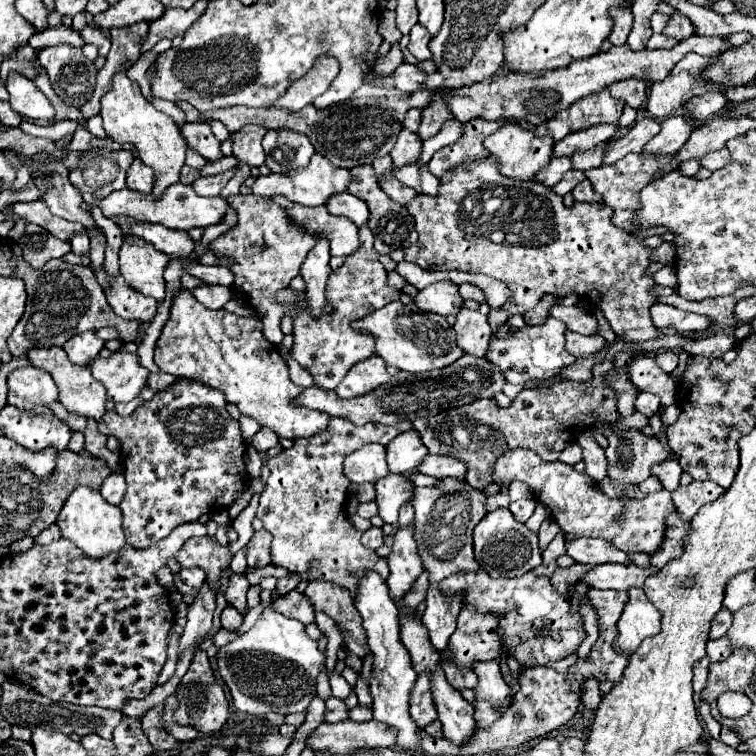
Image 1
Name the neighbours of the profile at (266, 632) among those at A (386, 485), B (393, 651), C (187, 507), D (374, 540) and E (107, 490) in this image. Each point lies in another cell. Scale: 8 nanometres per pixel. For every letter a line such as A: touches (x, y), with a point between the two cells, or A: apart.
A: apart
B: apart
C: apart
D: apart
E: apart

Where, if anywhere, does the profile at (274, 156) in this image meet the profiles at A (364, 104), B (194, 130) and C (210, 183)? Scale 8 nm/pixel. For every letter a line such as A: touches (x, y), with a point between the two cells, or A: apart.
A: touches (296, 131)
B: apart
C: apart

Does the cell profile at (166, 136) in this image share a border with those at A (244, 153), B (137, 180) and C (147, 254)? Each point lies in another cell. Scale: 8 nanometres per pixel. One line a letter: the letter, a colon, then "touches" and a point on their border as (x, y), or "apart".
A: apart
B: touches (152, 172)
C: apart

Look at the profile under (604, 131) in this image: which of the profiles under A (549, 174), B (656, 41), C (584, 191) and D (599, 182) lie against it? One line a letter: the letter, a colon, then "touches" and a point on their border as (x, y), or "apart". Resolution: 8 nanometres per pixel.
A: touches (561, 156)
B: apart
C: apart
D: apart

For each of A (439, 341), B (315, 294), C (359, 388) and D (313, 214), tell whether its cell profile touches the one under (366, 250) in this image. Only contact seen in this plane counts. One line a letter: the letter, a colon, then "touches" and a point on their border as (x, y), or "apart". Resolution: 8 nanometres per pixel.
A: touches (364, 317)
B: touches (326, 300)
C: touches (351, 367)
D: touches (359, 243)

